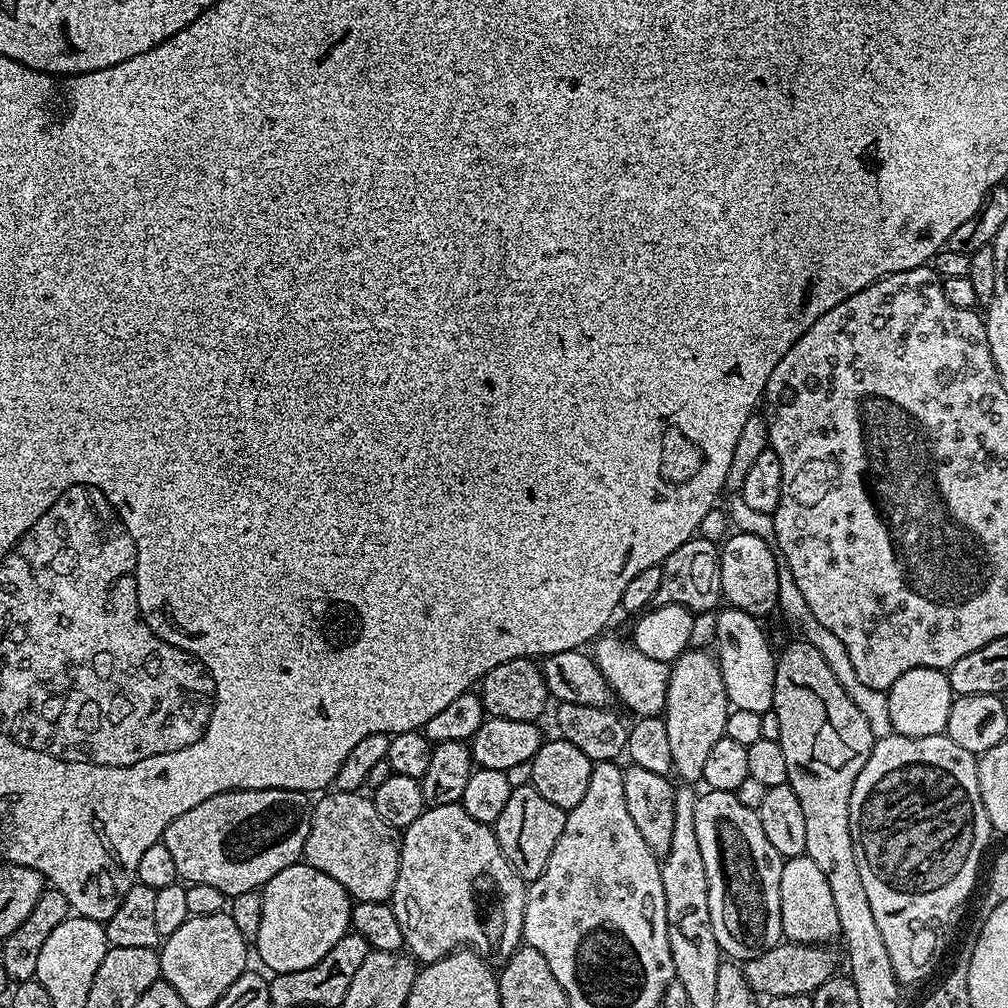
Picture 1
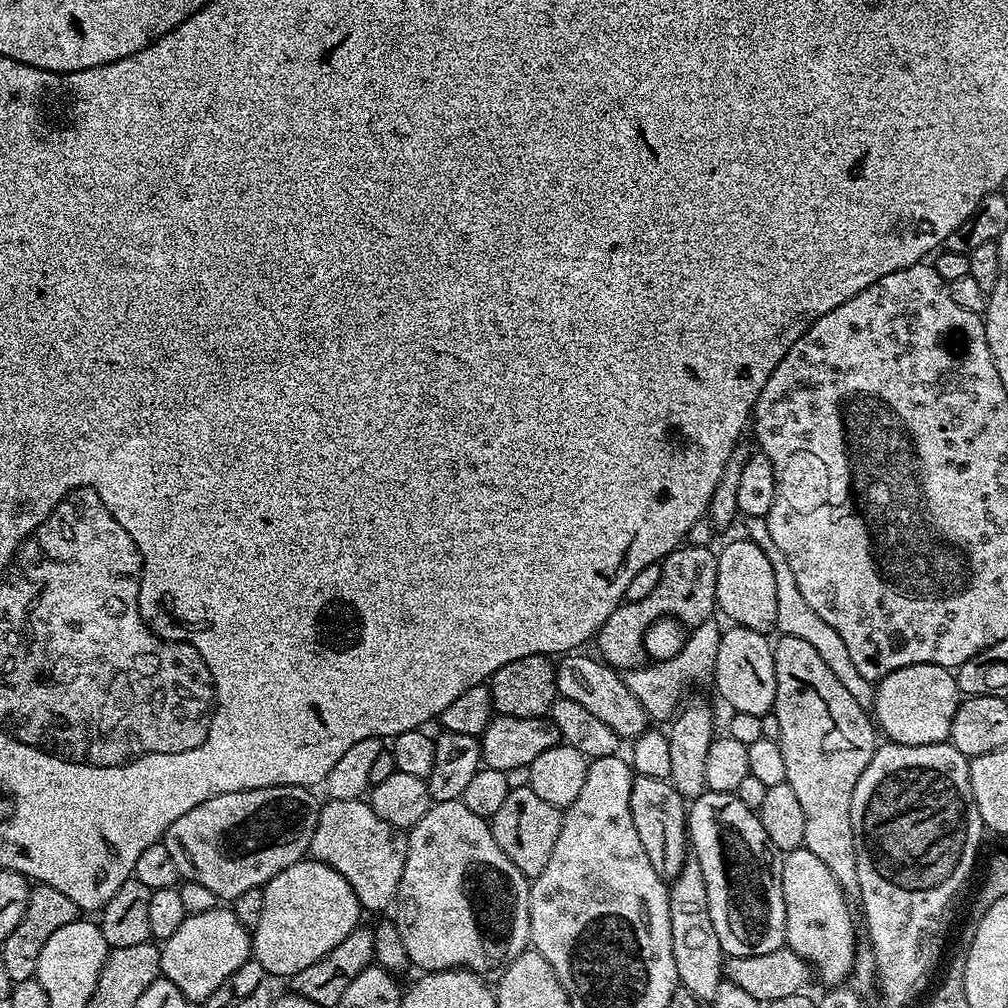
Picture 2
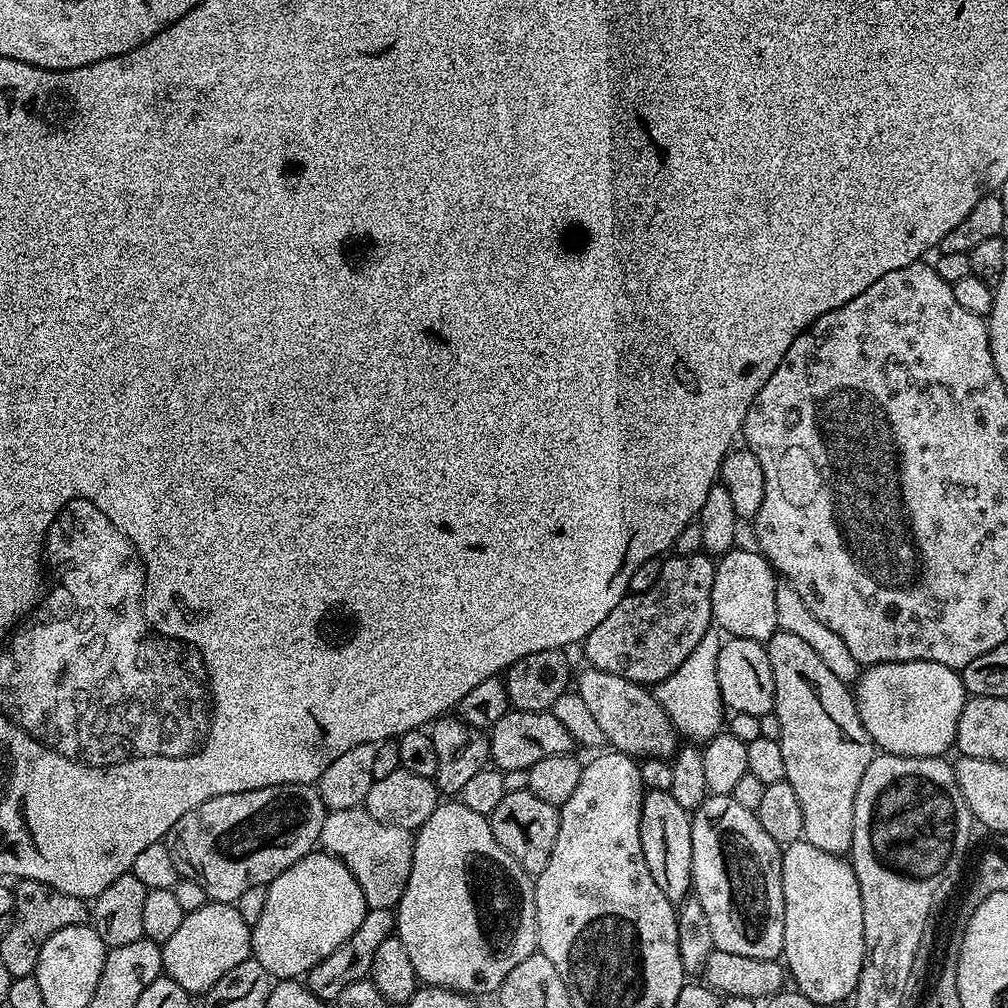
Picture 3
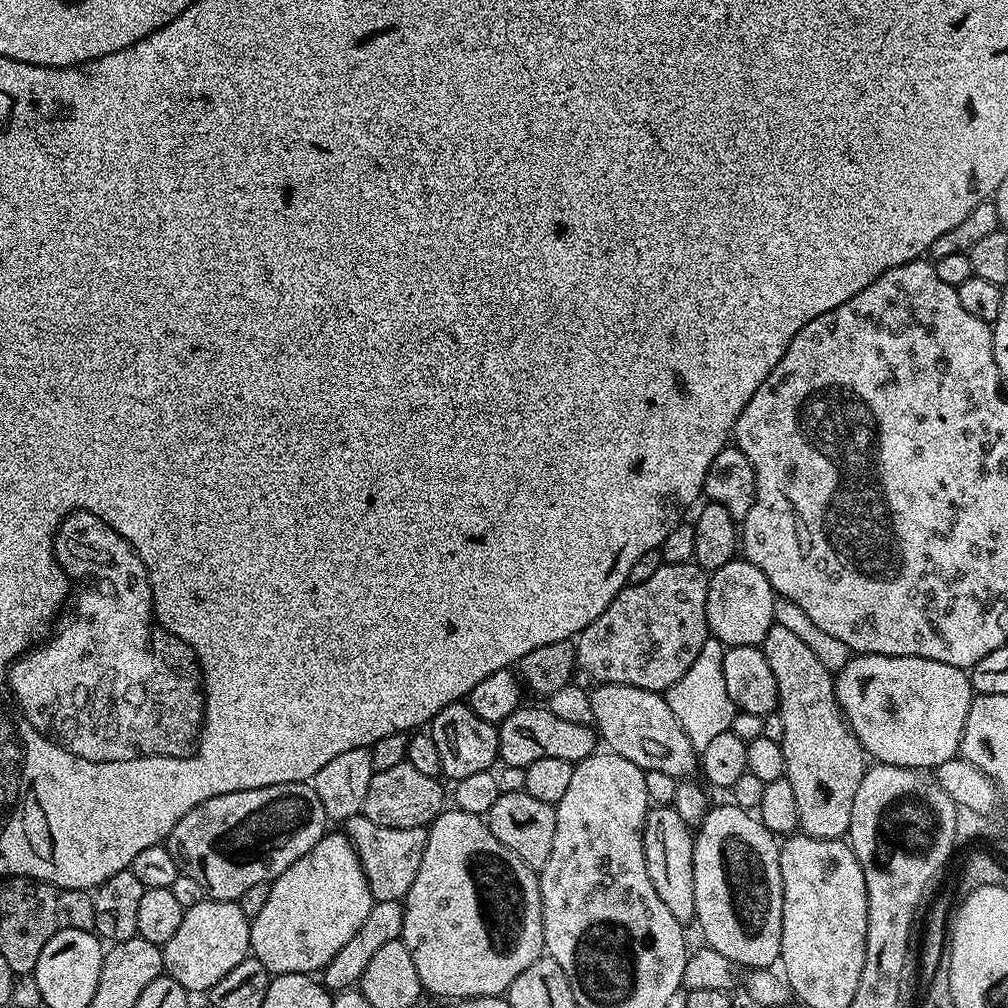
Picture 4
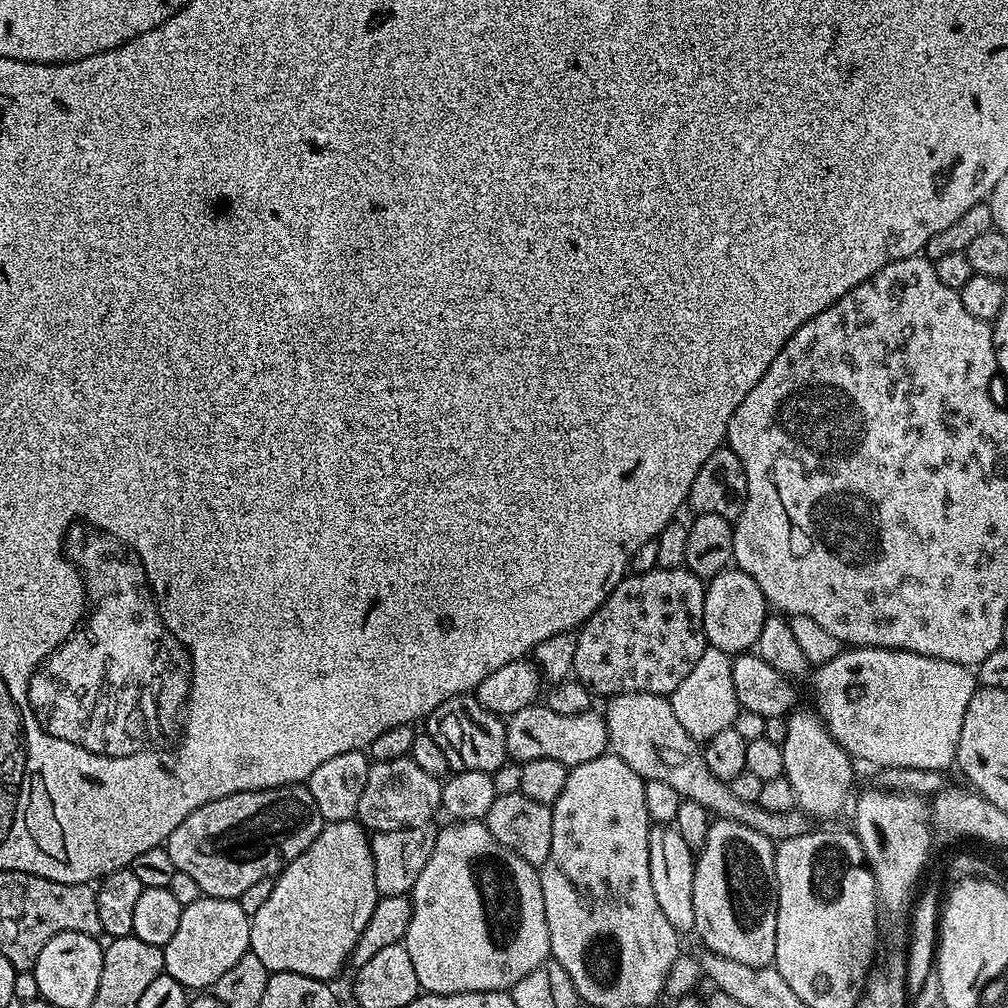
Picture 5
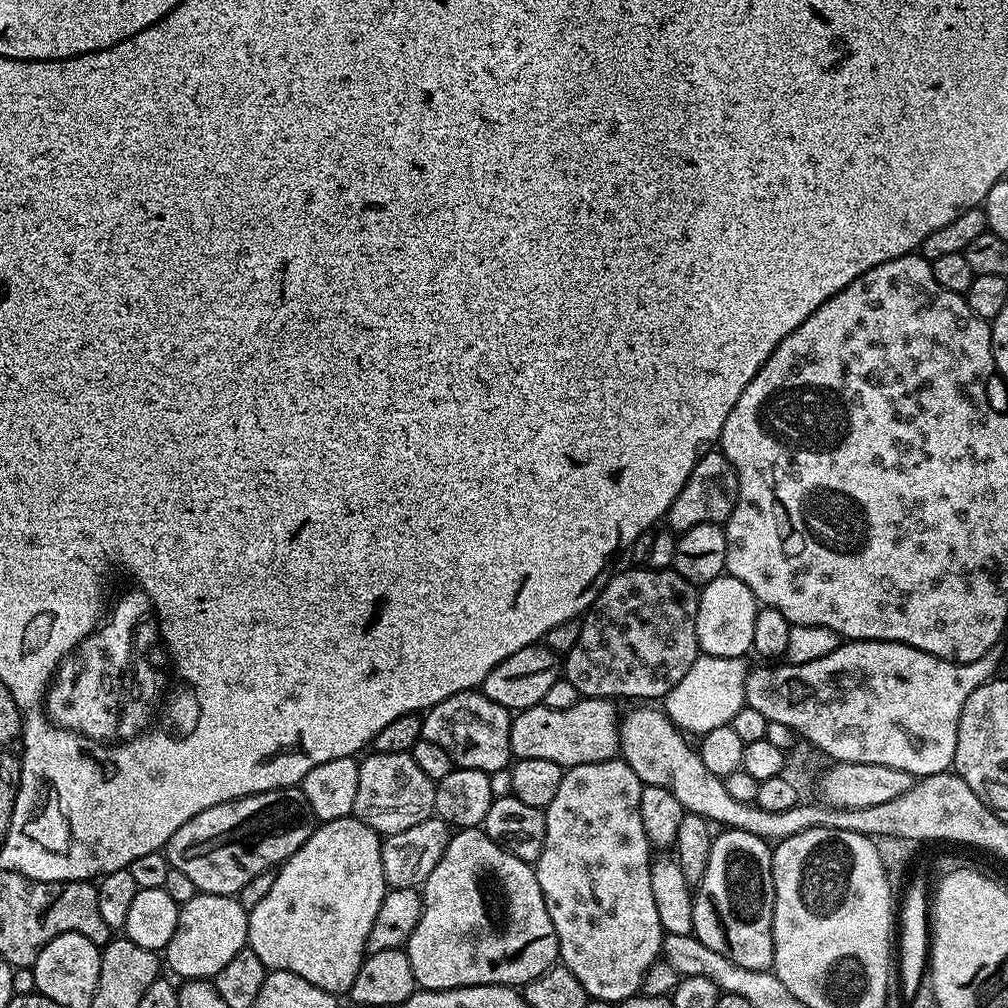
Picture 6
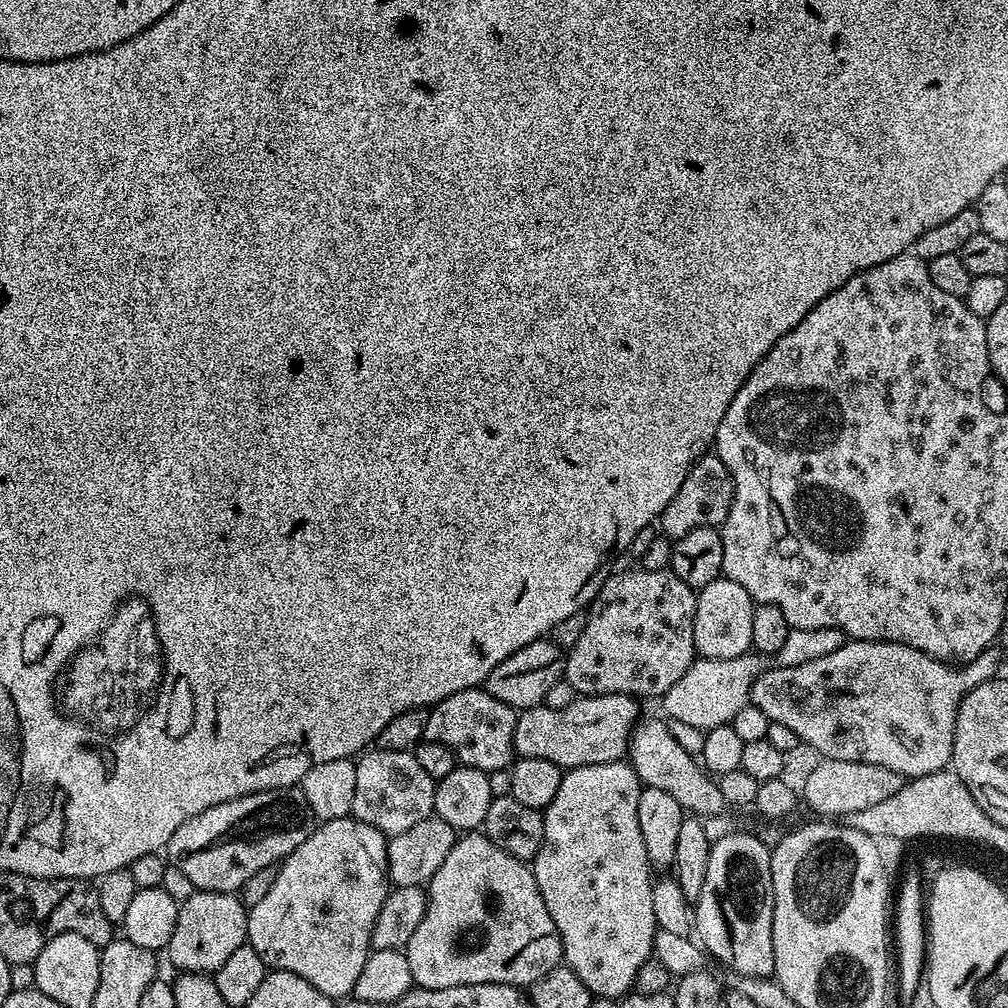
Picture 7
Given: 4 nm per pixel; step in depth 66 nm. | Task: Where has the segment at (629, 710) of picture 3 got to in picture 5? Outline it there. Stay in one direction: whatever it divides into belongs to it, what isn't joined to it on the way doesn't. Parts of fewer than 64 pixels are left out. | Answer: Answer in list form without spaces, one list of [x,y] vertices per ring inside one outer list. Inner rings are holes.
[[[624,694],[609,697],[605,704],[602,715],[607,723],[609,749],[644,780],[669,783],[680,797],[698,802],[713,817],[750,826],[750,830],[758,830],[758,834],[773,842],[798,838],[809,831],[809,817],[797,807],[789,812],[771,812],[754,802],[738,802],[738,797],[730,794],[727,783],[710,774],[701,741],[686,734],[667,697]]]

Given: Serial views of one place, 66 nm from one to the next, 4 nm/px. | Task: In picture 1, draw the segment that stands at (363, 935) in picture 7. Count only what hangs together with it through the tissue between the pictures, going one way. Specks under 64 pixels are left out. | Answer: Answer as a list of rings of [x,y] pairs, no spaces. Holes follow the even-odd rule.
[[[306,862],[291,864],[286,866],[286,870],[274,874],[274,878],[264,885],[262,895],[262,926],[254,941],[254,952],[260,955],[261,962],[265,964],[263,967],[269,973],[306,970],[306,966],[322,962],[323,956],[337,944],[338,938],[350,931],[354,903],[352,897],[341,884],[330,878],[330,874],[322,874],[322,870],[314,870],[314,866]]]

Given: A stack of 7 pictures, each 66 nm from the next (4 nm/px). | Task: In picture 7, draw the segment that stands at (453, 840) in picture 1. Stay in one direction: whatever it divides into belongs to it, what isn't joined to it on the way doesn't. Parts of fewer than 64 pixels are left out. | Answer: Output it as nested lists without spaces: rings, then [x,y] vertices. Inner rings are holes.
[[[464,834],[457,839],[456,844],[446,854],[442,866],[428,881],[426,885],[428,905],[422,922],[418,922],[418,930],[414,930],[414,938],[410,938],[408,947],[408,961],[410,962],[410,974],[413,981],[421,988],[453,988],[454,986],[466,986],[467,984],[511,984],[513,986],[530,986],[541,980],[550,970],[561,967],[564,959],[564,947],[560,941],[558,930],[554,926],[554,918],[550,918],[550,910],[546,910],[546,902],[542,902],[542,894],[538,890],[538,882],[534,878],[531,867],[525,861],[506,854],[494,842],[490,842],[483,834]]]

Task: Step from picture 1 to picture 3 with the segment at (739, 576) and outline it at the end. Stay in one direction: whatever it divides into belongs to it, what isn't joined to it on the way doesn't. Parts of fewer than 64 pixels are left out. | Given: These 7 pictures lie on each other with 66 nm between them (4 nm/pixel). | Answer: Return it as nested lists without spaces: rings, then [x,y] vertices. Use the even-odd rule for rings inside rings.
[[[737,546],[715,561],[712,618],[715,627],[729,637],[767,642],[782,624],[780,607],[774,602],[778,576],[767,558],[749,548]]]

